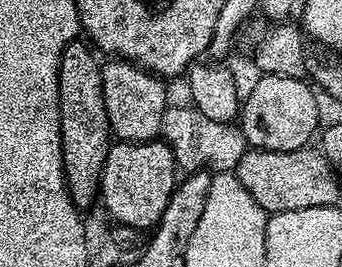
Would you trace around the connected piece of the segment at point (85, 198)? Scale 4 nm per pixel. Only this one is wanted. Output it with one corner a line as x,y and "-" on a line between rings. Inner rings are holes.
81,39
72,40
68,46
64,46
64,54
58,67
62,162
66,175
66,189
69,190
70,198
79,210
86,210
93,200
95,203
99,199
104,162
112,143
108,110
104,110
102,64
94,61
93,55
95,56
95,53
89,43

